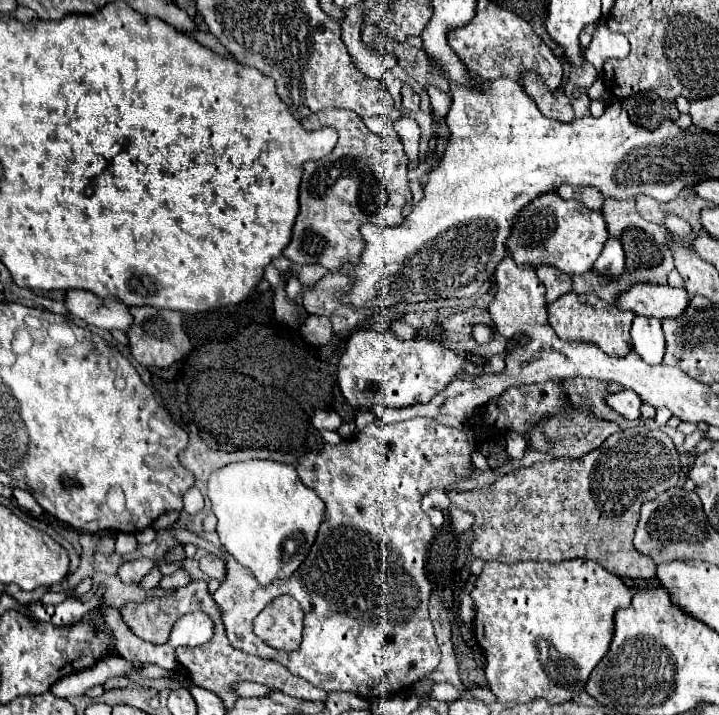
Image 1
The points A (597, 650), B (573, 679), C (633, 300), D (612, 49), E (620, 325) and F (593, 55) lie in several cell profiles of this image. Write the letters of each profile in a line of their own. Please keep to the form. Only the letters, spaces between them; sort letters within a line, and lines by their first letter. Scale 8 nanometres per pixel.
A B
C
D F
E

